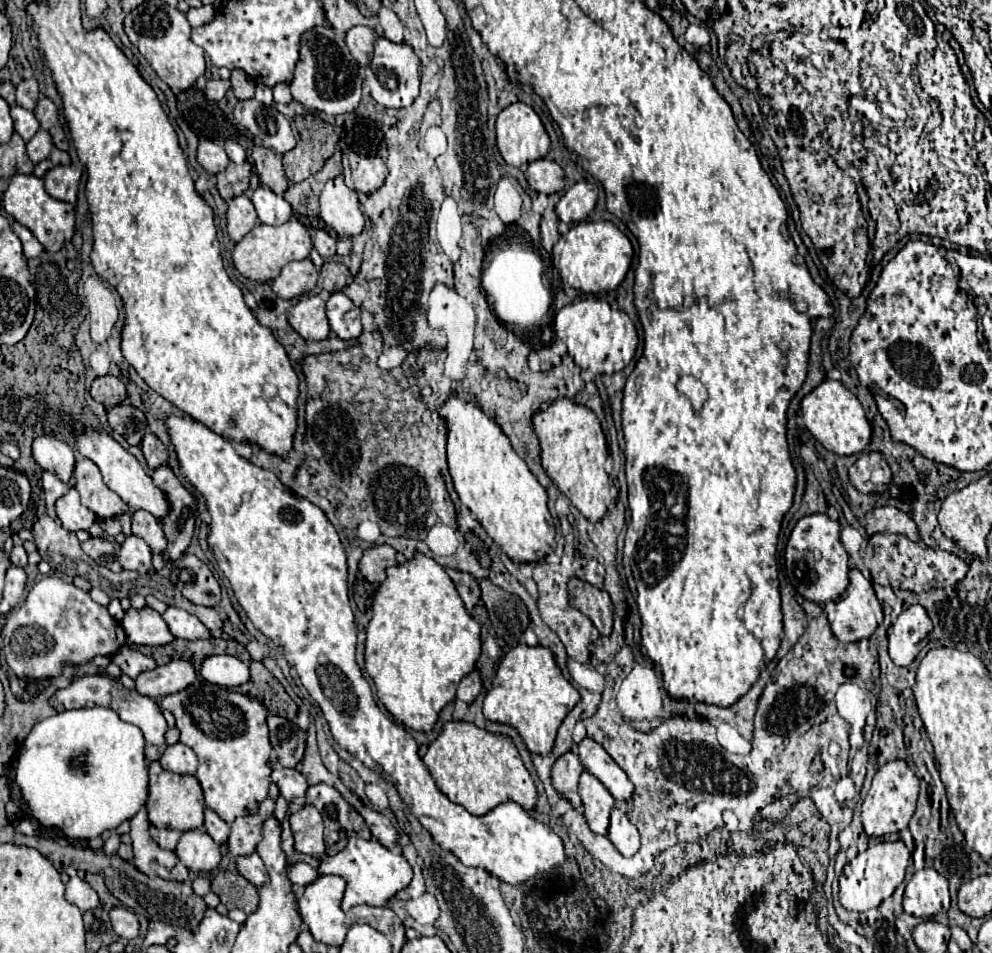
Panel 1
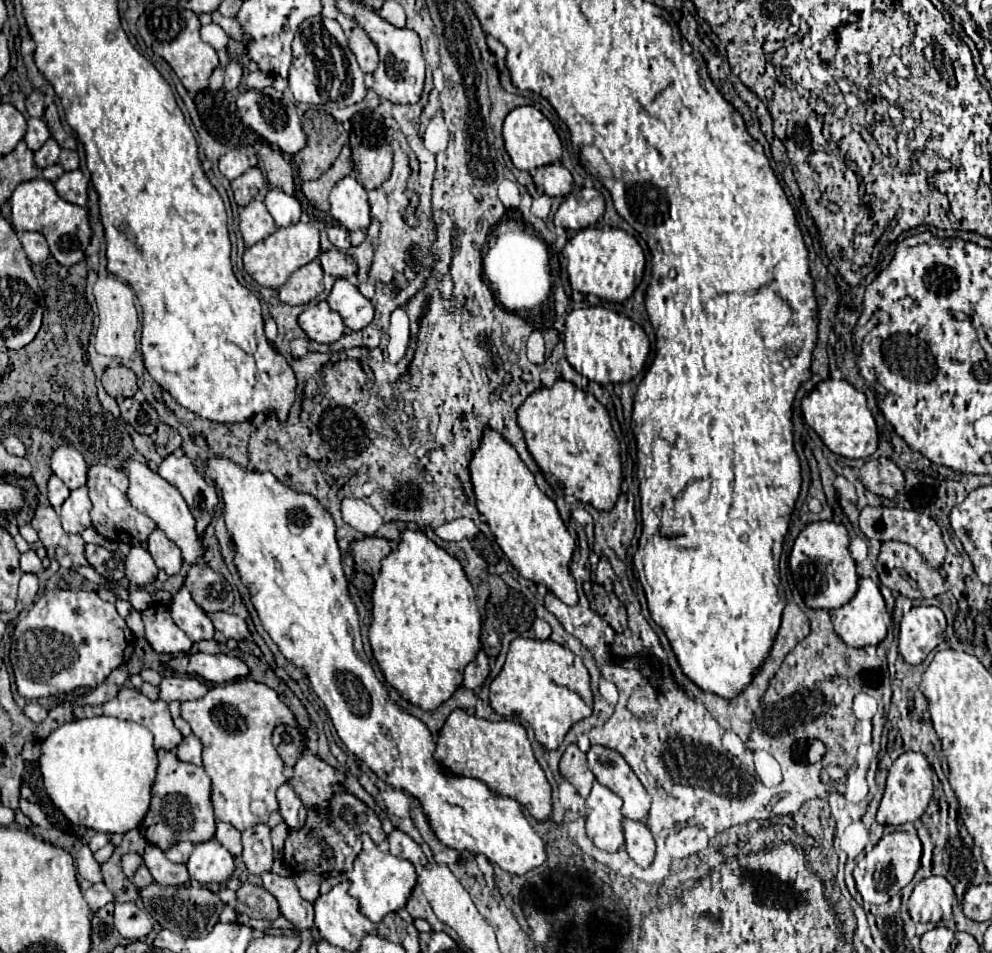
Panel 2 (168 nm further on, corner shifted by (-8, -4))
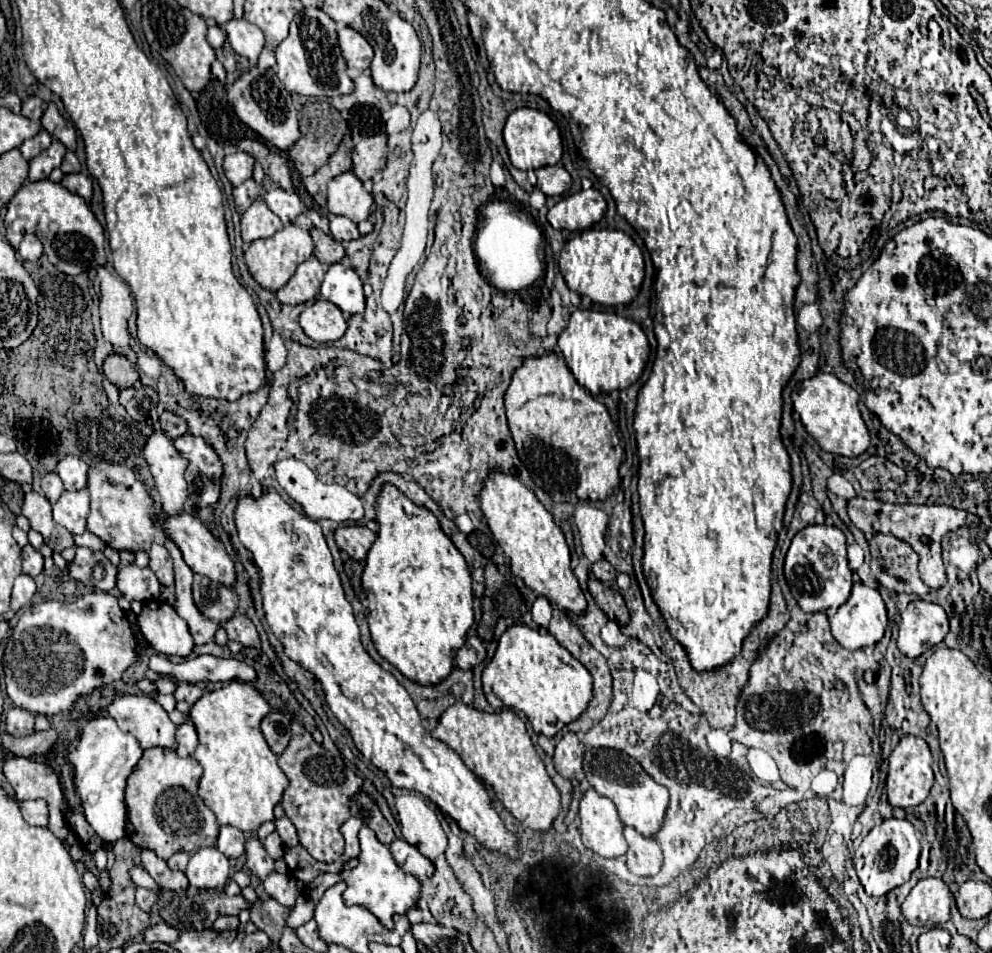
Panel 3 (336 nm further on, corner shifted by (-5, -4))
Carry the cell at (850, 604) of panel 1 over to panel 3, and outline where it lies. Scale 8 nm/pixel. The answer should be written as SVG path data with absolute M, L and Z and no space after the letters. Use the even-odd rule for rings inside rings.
M857 582L851 590L849 600L829 618L831 622L831 634L833 638L847 650L859 650L865 646L873 646L877 644L887 628L887 610L885 610L885 602L879 594L879 590L865 586L863 582Z

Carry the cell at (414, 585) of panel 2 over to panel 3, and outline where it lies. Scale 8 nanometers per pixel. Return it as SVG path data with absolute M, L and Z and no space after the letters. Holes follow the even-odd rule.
M385 484L377 498L379 534L371 546L363 570L363 590L367 594L367 620L371 640L377 652L395 666L405 678L419 686L437 686L455 666L455 650L465 644L467 630L473 624L471 574L463 554L441 532L437 518L425 508L413 504L395 486Z

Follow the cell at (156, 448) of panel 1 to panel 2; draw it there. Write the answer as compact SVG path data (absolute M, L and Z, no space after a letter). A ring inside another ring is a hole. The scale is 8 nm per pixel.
M160 424L156 434L154 434L154 442L156 442L158 454L164 458L164 456L168 456L168 454L172 454L172 452L176 452L180 448L182 438L180 438L176 428L172 428L168 424Z

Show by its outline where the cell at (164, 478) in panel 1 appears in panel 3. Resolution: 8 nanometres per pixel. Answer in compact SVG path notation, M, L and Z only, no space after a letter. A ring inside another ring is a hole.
M191 434L177 438L173 446L187 460L185 480L189 500L199 510L213 506L219 500L219 480L223 474L219 456L203 438L195 438Z

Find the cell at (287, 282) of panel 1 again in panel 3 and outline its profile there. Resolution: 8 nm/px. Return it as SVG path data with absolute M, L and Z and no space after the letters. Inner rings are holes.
M311 256L307 262L299 264L291 280L277 292L279 302L287 306L295 306L313 300L319 294L323 276L325 276L323 264L315 256Z

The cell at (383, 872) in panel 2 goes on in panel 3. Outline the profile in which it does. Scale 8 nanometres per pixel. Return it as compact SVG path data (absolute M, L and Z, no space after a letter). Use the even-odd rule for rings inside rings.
M367 826L361 828L359 832L359 864L350 871L341 871L338 874L327 873L318 876L307 885L309 896L311 889L316 889L322 898L324 892L337 882L343 881L347 884L345 890L345 904L359 904L363 908L367 908L371 914L377 916L377 920L385 926L385 928L393 928L393 914L405 914L411 906L417 904L419 900L419 880L413 874L405 874L393 854L389 852L389 848L385 844L381 844L375 836L373 830L369 830Z

